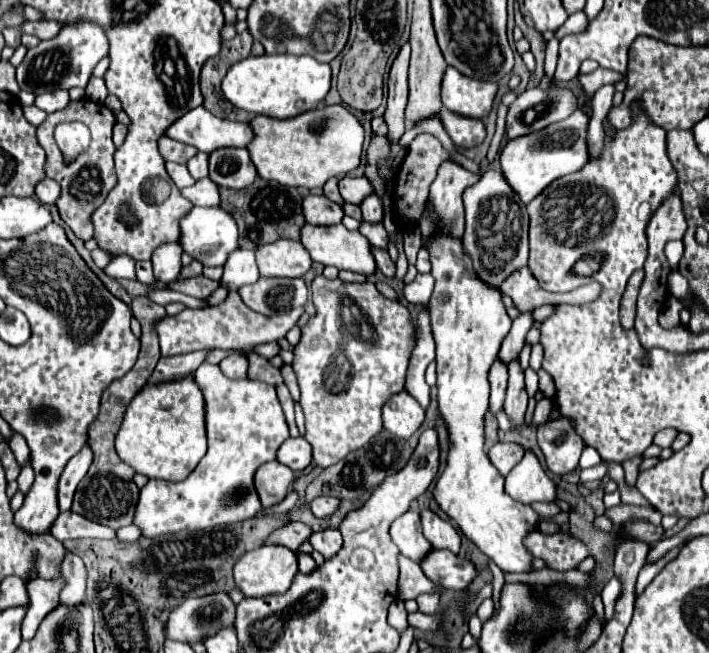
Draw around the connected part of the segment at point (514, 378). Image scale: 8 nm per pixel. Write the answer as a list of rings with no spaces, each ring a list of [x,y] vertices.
[[[520,358],[512,360],[508,364],[510,378],[508,378],[508,390],[506,390],[506,410],[514,418],[514,426],[522,424],[524,412],[528,406],[528,394],[524,388],[524,370],[520,366]]]

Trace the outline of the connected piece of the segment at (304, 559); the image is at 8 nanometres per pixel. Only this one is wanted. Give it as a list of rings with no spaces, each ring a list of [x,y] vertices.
[[[298,552],[300,556],[298,556],[298,564],[300,564],[300,572],[302,574],[312,574],[314,570],[316,570],[316,562],[314,562],[314,558],[310,556],[310,554],[302,554],[302,552]]]

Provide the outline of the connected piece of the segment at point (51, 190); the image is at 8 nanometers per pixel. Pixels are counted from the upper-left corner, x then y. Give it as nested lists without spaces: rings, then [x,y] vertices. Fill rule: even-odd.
[[[44,178],[44,182],[36,186],[36,198],[44,204],[54,204],[60,198],[60,184],[50,178]]]

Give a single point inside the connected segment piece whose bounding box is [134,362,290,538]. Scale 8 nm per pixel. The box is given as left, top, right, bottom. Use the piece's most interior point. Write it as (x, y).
(245, 424)

